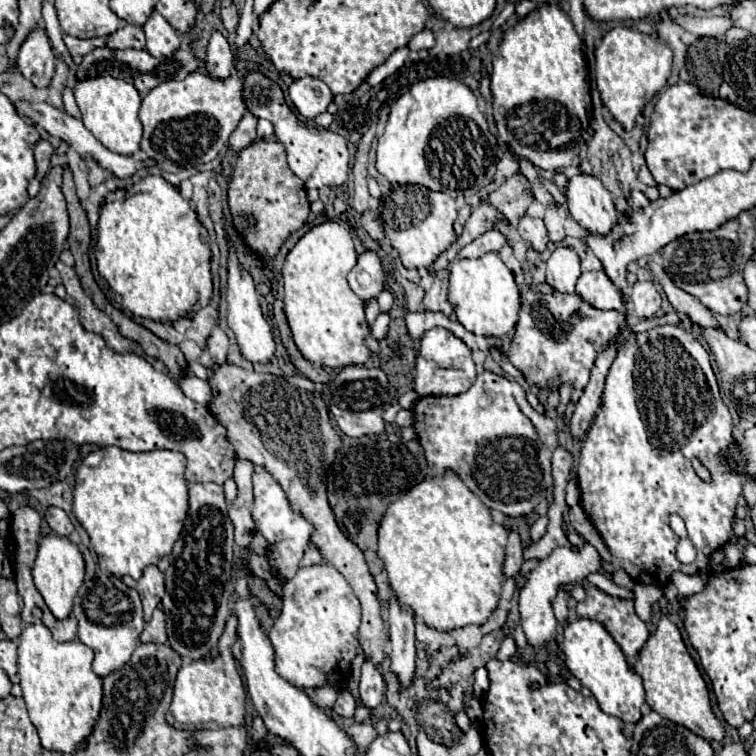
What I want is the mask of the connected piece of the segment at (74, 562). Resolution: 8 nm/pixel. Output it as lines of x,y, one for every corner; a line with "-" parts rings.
48,534
40,540
40,548
38,548
38,558
32,570
34,576
34,584
40,590
42,598
46,600
50,612
64,620
72,614
72,600
78,592
78,588
82,586
84,580
84,558
78,550
76,544
72,544
68,538
62,538
58,534

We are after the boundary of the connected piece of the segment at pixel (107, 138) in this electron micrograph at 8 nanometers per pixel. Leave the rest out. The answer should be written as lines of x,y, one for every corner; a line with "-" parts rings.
96,76
84,80
76,78
74,98
82,112
84,126
96,136
96,140
102,142
102,146
122,156
130,156
136,150
140,150
140,138
142,138
142,124
138,120
140,94
132,84
112,76

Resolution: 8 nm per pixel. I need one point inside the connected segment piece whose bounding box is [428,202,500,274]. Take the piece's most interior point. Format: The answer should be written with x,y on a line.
481,220

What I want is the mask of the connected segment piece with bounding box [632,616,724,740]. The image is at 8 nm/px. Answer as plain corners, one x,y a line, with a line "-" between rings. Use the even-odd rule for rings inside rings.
666,616
660,618
656,632
648,638
644,648
638,652
638,662
632,664
634,672
642,678
644,690
646,690
646,702
654,712
658,712
662,718
668,718
680,726
686,726
696,736
704,740
722,740
724,738
724,726
710,708
710,694
706,688
706,682
694,664
692,656
688,654
682,634

